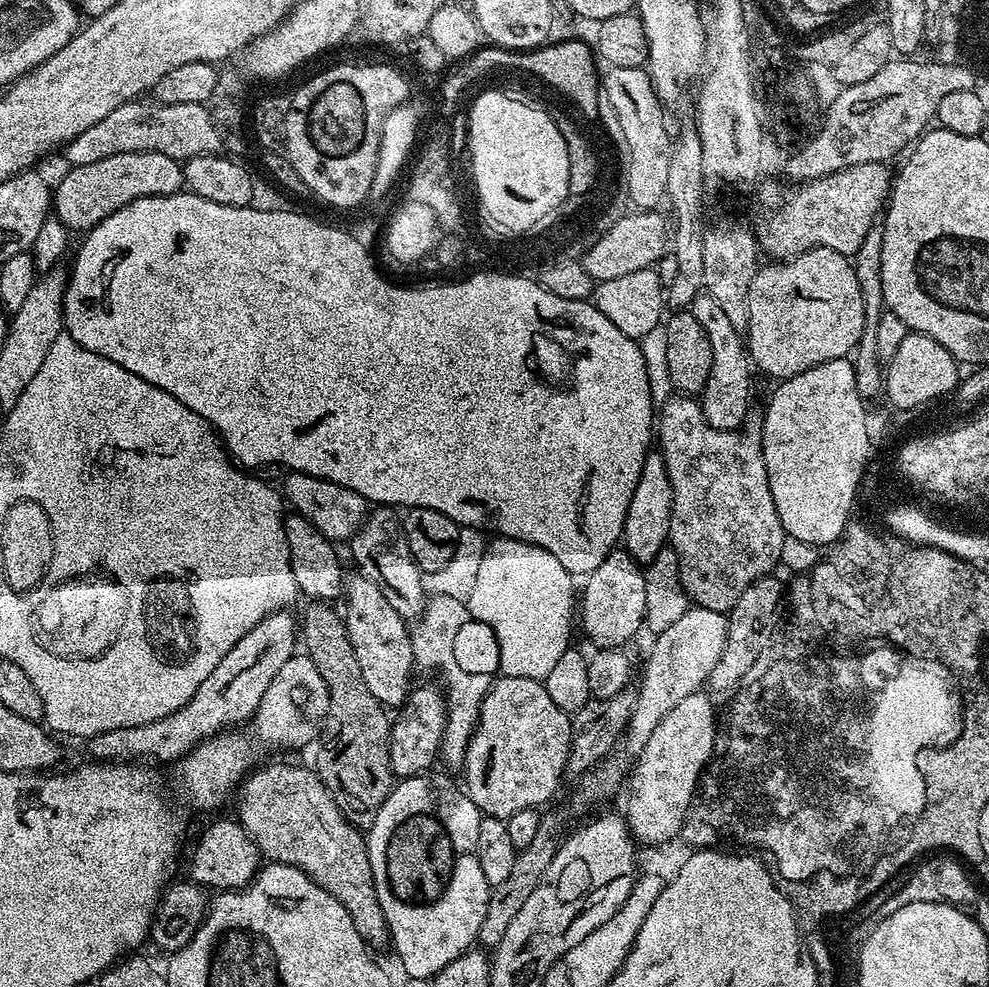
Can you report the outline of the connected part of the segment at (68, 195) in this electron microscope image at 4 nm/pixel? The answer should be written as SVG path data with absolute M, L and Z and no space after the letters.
M123 152L102 162L78 164L54 188L54 214L73 233L87 234L110 214L122 210L130 202L147 196L169 196L185 187L181 161L157 152Z

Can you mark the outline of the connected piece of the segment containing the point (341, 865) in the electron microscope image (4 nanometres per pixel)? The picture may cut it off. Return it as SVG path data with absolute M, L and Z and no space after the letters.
M272 764L269 768L257 767L238 785L235 819L250 834L250 838L258 846L261 857L274 864L294 866L305 872L314 883L322 886L350 914L354 922L354 930L363 938L369 949L377 950L389 943L388 923L382 914L382 906L378 902L378 890L374 886L374 870L370 870L370 854L365 833L352 824L338 808L338 802L326 790L322 778L311 767L303 768L300 764Z

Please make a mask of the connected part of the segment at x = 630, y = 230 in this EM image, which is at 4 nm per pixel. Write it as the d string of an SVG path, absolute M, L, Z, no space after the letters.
M660 210L629 211L612 223L605 236L597 235L582 257L583 266L593 281L622 278L622 274L653 267L670 248L670 224L664 221L662 213Z

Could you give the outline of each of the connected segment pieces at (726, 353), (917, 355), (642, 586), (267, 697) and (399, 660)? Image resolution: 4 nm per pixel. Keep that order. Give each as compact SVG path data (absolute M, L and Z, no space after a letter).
M707 290L699 292L690 306L694 318L706 330L706 338L710 338L712 361L710 362L710 378L706 378L704 391L699 393L700 409L704 411L706 422L711 428L727 428L736 430L748 416L748 391L752 388L753 365L750 363L745 337L741 329L730 322L726 310L710 295Z
M909 331L906 338L902 338L902 346L894 353L894 358L887 361L886 375L883 377L883 391L893 409L914 408L923 409L923 404L936 400L939 396L955 392L957 384L962 379L962 372L958 362L934 338L923 336L921 332Z
M613 550L602 566L583 581L584 593L578 596L578 624L593 640L596 648L624 648L636 631L645 627L646 582L645 569L636 563L629 552Z
M293 654L274 674L270 686L266 686L266 694L262 694L262 702L251 718L250 727L257 742L264 748L300 748L303 744L311 745L319 737L327 709L328 691L326 682L322 682L322 674L318 674L318 666L314 666L306 654Z
M353 574L347 577L342 600L343 603L348 603L348 609L343 609L342 619L348 631L350 646L354 646L354 658L358 658L358 667L362 670L362 678L366 678L366 686L370 686L370 694L374 694L374 698L378 698L389 709L398 707L403 700L405 703L409 699L410 685L413 683L414 661L409 625L398 614L398 610L394 610L390 602L386 602L382 590L378 590L378 586L374 586L374 582L370 582L370 578L365 576Z

